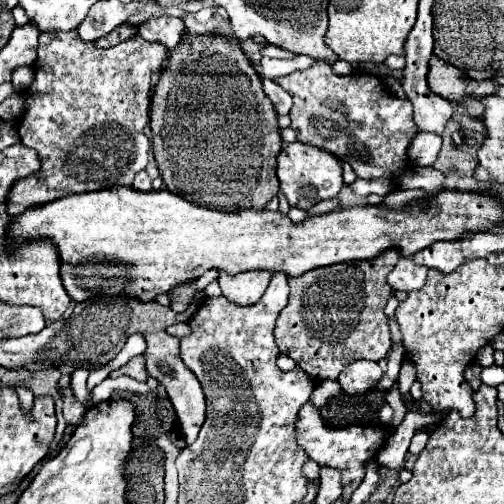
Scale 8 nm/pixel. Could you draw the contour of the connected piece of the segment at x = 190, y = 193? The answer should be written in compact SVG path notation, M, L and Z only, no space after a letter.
M184 35L182 43L170 51L170 59L166 63L166 69L154 89L152 95L152 105L150 105L150 129L152 129L152 149L154 149L154 157L160 169L160 175L166 183L166 187L172 193L180 193L184 195L188 201L202 205L202 207L210 207L210 209L218 209L218 211L240 211L240 209L264 209L266 203L278 195L278 179L276 179L276 155L280 153L282 147L282 137L280 137L280 127L278 127L278 113L274 109L274 105L270 103L270 99L264 95L262 91L262 83L260 83L260 75L256 73L256 69L252 67L250 59L244 55L240 41L236 37L220 37L220 35Z

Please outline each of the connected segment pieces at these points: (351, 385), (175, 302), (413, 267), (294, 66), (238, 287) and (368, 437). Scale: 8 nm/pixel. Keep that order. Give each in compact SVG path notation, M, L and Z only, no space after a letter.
M356 361L350 363L338 377L338 383L342 385L342 391L348 395L360 395L366 393L370 387L374 387L382 377L382 369L374 361Z
M194 281L184 283L184 285L172 289L172 305L170 305L170 309L172 309L174 313L182 313L182 311L188 309L192 297L196 295L194 289L192 289L192 283L194 283Z
M400 257L396 267L388 275L388 283L390 283L392 291L406 291L406 293L410 293L410 291L418 291L420 287L424 287L426 275L428 275L426 267L416 265L412 259Z
M298 55L298 57L292 57L292 59L270 59L270 57L262 57L262 61L260 61L262 71L260 73L262 73L262 77L276 79L276 77L290 75L292 71L298 71L298 69L308 69L312 63L314 63L314 59L304 57L304 55Z
M244 271L238 275L220 273L222 295L238 305L254 305L266 291L272 273L268 271Z
M310 403L302 405L298 419L296 419L296 441L306 451L310 459L314 459L322 467L332 467L342 473L342 499L344 503L352 497L352 491L362 483L364 477L364 463L376 461L376 451L384 447L384 439L388 437L388 427L384 425L350 425L342 429L330 429L324 425L318 409Z

